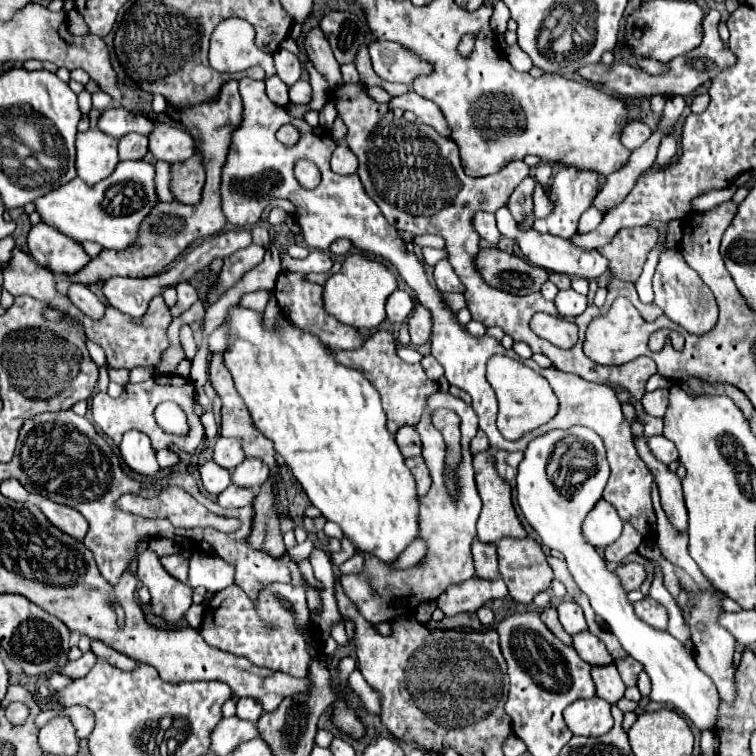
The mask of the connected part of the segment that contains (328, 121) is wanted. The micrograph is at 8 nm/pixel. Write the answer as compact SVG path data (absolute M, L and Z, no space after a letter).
M329 99L322 110L319 112L319 125L323 129L330 129L337 117L337 110L332 99Z

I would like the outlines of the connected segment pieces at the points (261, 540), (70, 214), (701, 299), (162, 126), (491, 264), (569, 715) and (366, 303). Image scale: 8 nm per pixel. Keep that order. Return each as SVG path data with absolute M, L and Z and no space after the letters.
M271 481L263 483L259 493L255 495L253 501L253 525L251 525L251 535L247 537L247 543L251 547L257 547L259 551L267 551L269 555L279 555L285 553L283 537L279 531L279 521L273 509L273 493L271 493Z
M121 161L117 169L97 185L87 185L79 177L33 201L43 223L51 223L75 241L95 241L105 249L123 251L137 237L141 221L155 205L155 167L147 161Z
M669 249L661 255L659 265L653 275L653 291L655 291L655 303L663 309L663 313L681 325L685 331L693 335L705 335L709 333L717 323L717 303L711 293L711 289L699 279L691 267L687 267L683 255L677 249Z
M155 121L155 127L149 135L149 151L159 161L167 163L187 161L193 155L193 139L179 125Z
M483 247L479 251L477 269L491 287L513 295L537 293L539 287L549 279L549 273L541 267L535 267L523 257L505 253L497 247Z
M601 697L577 699L567 707L567 711L563 711L563 715L573 735L601 737L613 727L611 705Z
M349 255L339 273L327 279L323 287L323 305L329 315L355 329L373 329L385 319L385 301L397 289L397 279L379 261L363 255Z

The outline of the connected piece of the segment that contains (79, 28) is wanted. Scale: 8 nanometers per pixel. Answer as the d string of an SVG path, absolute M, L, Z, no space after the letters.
M75 9L69 11L67 15L67 23L69 23L69 31L75 33L75 35L83 35L87 31L87 25L85 25L85 19L79 17L79 13Z

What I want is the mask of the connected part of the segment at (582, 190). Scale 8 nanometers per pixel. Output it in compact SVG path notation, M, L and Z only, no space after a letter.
M563 167L555 177L549 187L549 203L553 205L553 211L545 219L535 219L535 229L539 233L551 233L569 239L571 235L577 233L577 223L583 211L587 211L593 205L593 199L599 191L599 175L593 171L577 171L573 167Z

